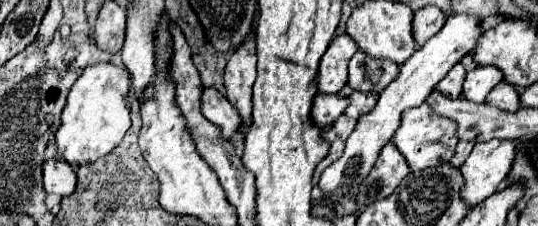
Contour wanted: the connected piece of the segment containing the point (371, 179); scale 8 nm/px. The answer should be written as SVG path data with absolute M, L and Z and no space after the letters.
M388 142L380 150L378 160L372 166L370 174L366 176L366 180L358 186L358 196L354 198L356 204L364 208L364 206L376 202L378 198L390 196L408 172L410 172L410 168L408 168L404 156L398 152L398 148L392 142Z

